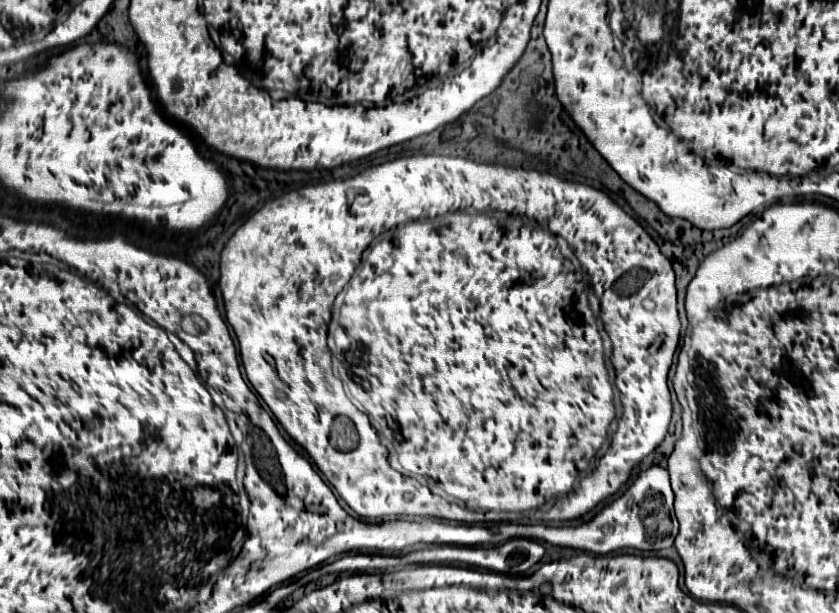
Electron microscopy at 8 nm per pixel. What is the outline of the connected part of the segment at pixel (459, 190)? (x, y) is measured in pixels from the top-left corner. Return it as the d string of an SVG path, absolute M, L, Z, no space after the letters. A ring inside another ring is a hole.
M415 154L415 156L403 156L403 158L395 158L395 160L391 160L391 162L383 162L383 164L370 166L363 170L363 172L353 176L353 178L347 178L347 180L339 180L339 182L330 180L305 184L305 186L299 189L291 190L287 192L287 194L283 194L283 196L279 196L279 198L267 202L267 204L265 204L261 210L257 210L243 226L237 228L237 232L231 236L231 240L227 242L227 246L225 246L223 252L221 252L221 280L219 280L219 288L221 288L223 300L225 300L225 316L227 316L227 322L229 322L234 334L237 334L241 363L245 368L245 374L247 374L251 386L257 390L257 394L263 398L263 402L271 408L271 412L273 412L275 418L281 422L281 426L287 430L287 434L311 456L311 460L313 460L313 462L317 464L317 468L325 474L325 478L327 478L329 484L339 492L339 496L349 504L349 508L351 508L355 514L359 514L361 518L367 518L367 520L383 520L383 518L391 518L391 516L421 516L421 518L433 516L433 518L449 520L449 522L477 524L477 522L489 522L489 516L487 516L487 514L477 514L477 510L483 510L483 512L489 512L489 510L495 510L495 512L525 512L525 510L537 510L537 508L541 508L543 504L547 504L547 502L551 502L551 500L557 500L557 498L563 496L563 494L565 494L565 496L559 498L559 502L555 502L551 510L547 510L547 512L537 510L537 512L533 512L533 516L535 516L537 520L545 520L545 522L553 522L553 520L559 520L559 522L563 522L563 520L575 520L575 518L585 516L585 514L591 512L593 508L597 508L603 500L607 500L607 498L613 496L615 492L619 492L619 488L629 480L633 468L637 468L637 466L641 464L641 460L643 460L647 454L651 454L651 452L665 440L667 430L669 430L673 405L671 394L669 394L669 386L667 386L667 374L669 374L669 368L671 368L671 364L673 364L673 354L675 354L675 350L677 350L679 332L681 332L681 322L679 322L679 316L677 316L677 290L675 290L675 272L673 272L673 266L671 266L669 258L663 256L663 252L659 250L657 242L647 234L647 230L645 230L635 218L631 218L621 206L617 206L605 192L601 192L601 190L597 190L597 188L593 188L593 186L575 182L575 180L563 180L563 178L557 178L557 176L553 176L553 174L537 172L537 170L529 170L529 172L527 172L527 170L523 170L523 168L505 168L505 166L501 166L501 164L479 164L479 162L465 160L465 158L457 158L457 156L437 156L437 154L423 154L423 156L417 156L417 154ZM355 188L359 190L359 194L357 194L355 202L349 206L349 204L347 204L347 192L349 192L349 190L355 190ZM461 208L475 208L475 210L479 210L479 212L469 214L469 212L463 212ZM377 234L381 236L379 240L383 240L383 238L389 238L389 240L383 240L383 242L377 240L377 244L373 244L373 246L369 248L369 256L359 262L363 250L371 244L371 240L373 240ZM555 234L561 234L561 236L573 246L577 258L581 260L581 264L585 266L585 270L591 274L593 288L595 288L597 294L601 296L601 320L603 320L605 332L611 336L613 346L615 346L613 356L611 356L611 362L613 362L613 366L615 366L615 374L617 374L615 384L617 384L617 388L619 388L619 392L621 392L621 406L623 406L623 414L621 414L621 420L619 420L619 428L617 428L617 432L615 432L615 436L613 436L613 442L611 442L609 450L597 460L597 468L595 468L589 476L583 476L583 478L581 478L581 484L579 484L577 490L573 490L573 486L575 486L575 482L577 482L577 478L579 478L579 470L585 470L585 468L589 466L589 462L599 454L603 442L607 440L607 430L609 430L611 422L617 418L617 414L615 414L615 404L613 404L613 384L611 384L609 372L607 372L607 368L605 368L601 332L599 332L595 314L591 312L589 300L587 300L587 282L585 282L585 274L583 274L583 270L575 270L573 262L561 254L559 244L557 244L557 240L555 240ZM341 288L345 288L345 296L343 296L343 304L341 304L341 308L339 308L337 328L335 328L335 332L333 332L333 372L331 372L331 352L329 352L329 348L327 348L325 334L327 334L327 320L331 320L331 304L333 304L335 296L341 292ZM333 374L343 380L345 390L347 390L359 404L361 404L361 398L363 398L365 404L363 404L361 408L363 408L367 414L383 414L387 420L393 422L395 432L397 432L397 438L399 438L399 440L397 440L397 442L399 442L399 464L401 464L403 474L408 477L413 477L415 480L405 478L403 474L395 472L395 470L389 466L387 448L379 442L379 436L377 436L377 432L369 426L367 416L365 416L363 412L359 412L359 410L347 400L347 396L343 394L343 386L341 386L339 378L335 378ZM451 502L461 502L465 504L469 510L467 510L467 508L459 508L457 504L451 504Z

